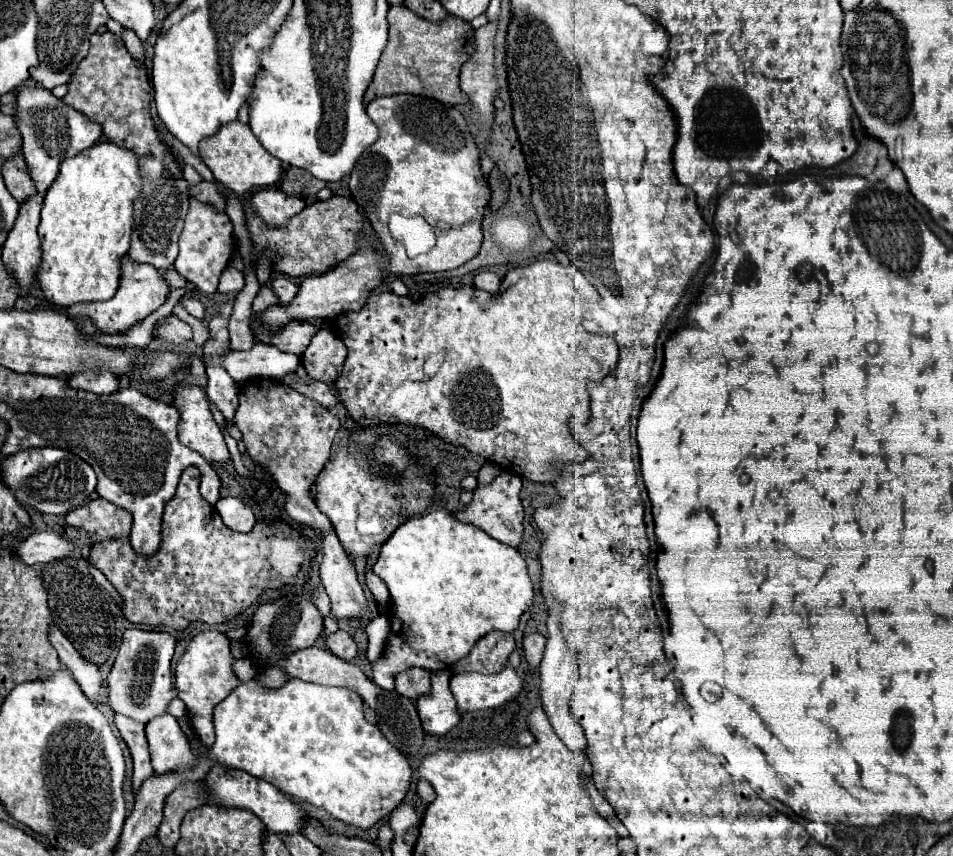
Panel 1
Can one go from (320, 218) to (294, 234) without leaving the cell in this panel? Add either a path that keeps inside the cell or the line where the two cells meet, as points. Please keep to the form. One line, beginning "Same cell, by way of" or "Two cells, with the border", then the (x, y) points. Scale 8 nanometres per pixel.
Same cell, by way of (295, 235)

